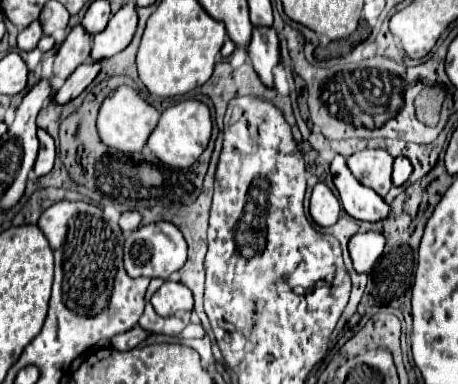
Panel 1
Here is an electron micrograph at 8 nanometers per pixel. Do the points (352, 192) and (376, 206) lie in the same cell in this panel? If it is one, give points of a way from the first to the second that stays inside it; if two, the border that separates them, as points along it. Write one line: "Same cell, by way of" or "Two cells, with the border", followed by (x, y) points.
Same cell, by way of (366, 198)

